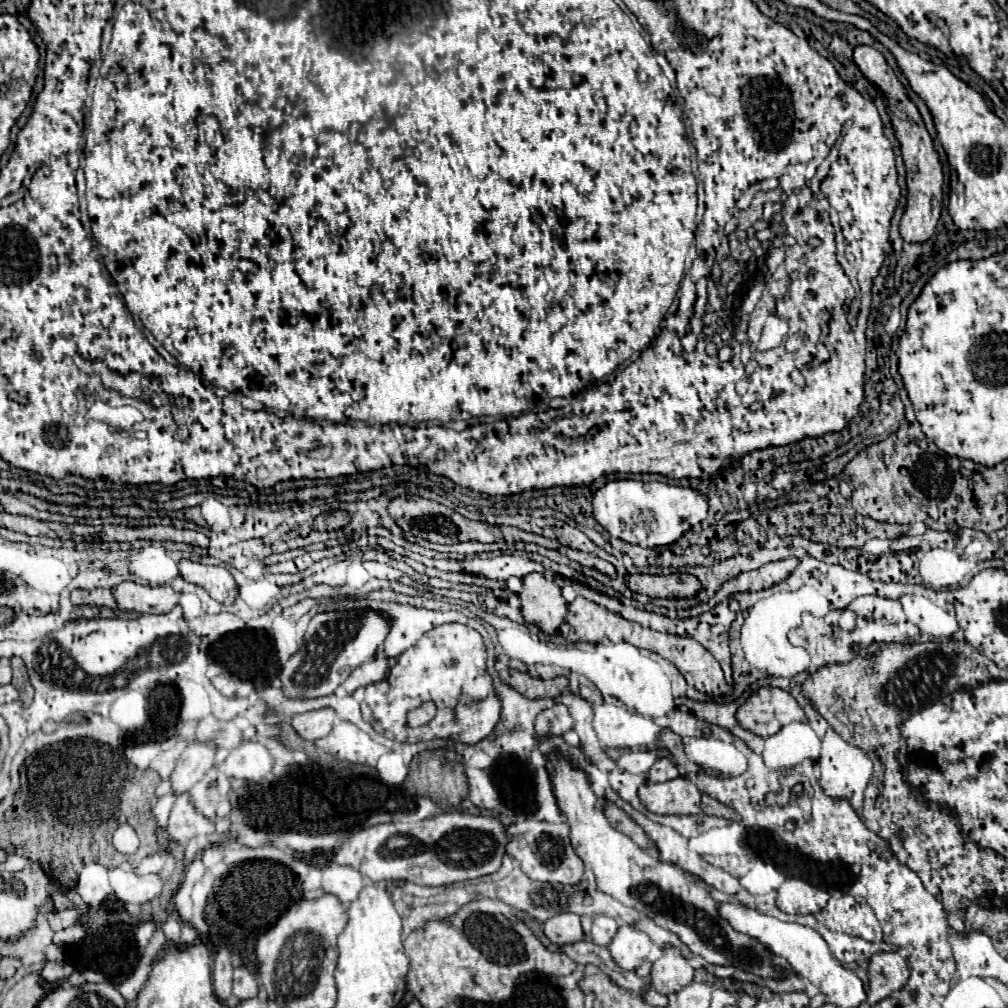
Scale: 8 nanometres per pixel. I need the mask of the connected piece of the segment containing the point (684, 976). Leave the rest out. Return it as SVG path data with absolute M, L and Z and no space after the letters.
M666 946L664 954L652 964L650 982L660 994L674 994L688 986L694 978L694 968L678 948Z

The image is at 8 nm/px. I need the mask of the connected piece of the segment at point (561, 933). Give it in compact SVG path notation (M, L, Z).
M562 912L544 922L544 934L550 938L550 942L558 946L574 944L584 938L582 926L580 926L580 916L572 912Z

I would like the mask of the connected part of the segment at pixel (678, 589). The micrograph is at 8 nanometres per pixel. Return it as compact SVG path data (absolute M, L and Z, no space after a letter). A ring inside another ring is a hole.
M634 574L628 580L628 588L650 598L694 598L702 584L696 576L690 574L670 574L670 576L650 576Z

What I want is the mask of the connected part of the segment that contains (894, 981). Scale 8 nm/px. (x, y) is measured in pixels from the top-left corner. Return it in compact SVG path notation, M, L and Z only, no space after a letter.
M880 952L870 958L868 978L870 978L870 994L866 1004L876 1004L882 998L888 998L892 992L900 990L910 976L910 968L906 958L898 952Z

